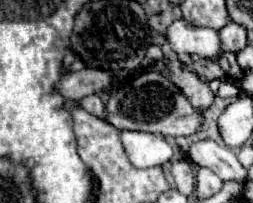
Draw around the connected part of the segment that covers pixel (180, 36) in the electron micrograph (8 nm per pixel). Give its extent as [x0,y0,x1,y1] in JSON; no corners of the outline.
[166,19,222,57]

